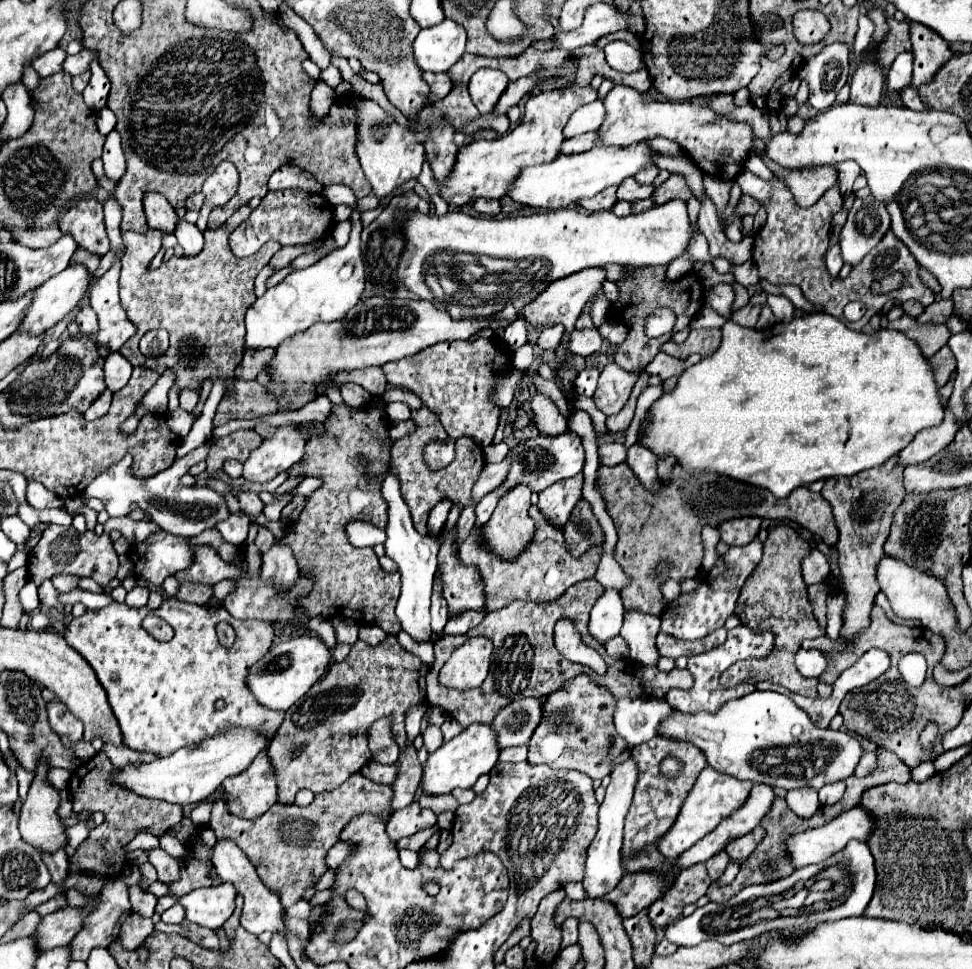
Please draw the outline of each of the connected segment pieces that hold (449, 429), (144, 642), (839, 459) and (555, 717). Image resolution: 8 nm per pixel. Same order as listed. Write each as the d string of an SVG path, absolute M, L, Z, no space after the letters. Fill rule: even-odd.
M478 337L474 341L452 341L452 343L436 343L434 347L430 349L424 349L412 357L404 357L400 361L392 361L392 363L386 363L382 369L386 373L386 379L388 383L396 385L396 387L406 387L408 391L412 391L414 395L418 395L422 399L422 403L434 411L446 433L450 435L450 439L458 439L458 437L470 437L474 439L478 445L482 447L488 447L494 439L494 433L496 433L496 427L498 427L498 417L502 413L500 407L496 407L490 399L488 399L488 393L494 385L494 381L498 379L498 373L506 371L510 367L510 357L504 355L500 349L498 349L498 343L494 339L484 339L484 337Z
M174 597L166 599L158 609L154 609L154 615L166 619L174 627L176 635L172 637L172 641L160 643L150 633L144 631L140 623L146 617L146 607L134 609L128 607L126 603L116 603L116 601L104 609L86 611L82 617L72 619L64 631L66 643L74 647L96 671L98 681L108 695L110 709L120 725L122 743L128 749L140 753L166 757L182 747L198 745L204 739L212 737L216 731L226 727L262 727L264 731L268 731L270 737L274 737L276 729L284 719L284 713L262 707L246 685L248 667L268 653L274 639L274 627L262 621L238 621L232 615L228 615L224 607L200 607L192 603L182 603ZM222 621L236 627L236 643L232 645L232 649L224 649L218 643L216 625ZM114 673L118 675L118 681L110 679ZM218 699L224 701L222 709L214 707Z
M810 313L792 319L790 323L776 323L764 331L758 329L744 329L736 325L732 319L728 319L722 327L722 343L720 347L710 355L698 361L696 365L688 367L676 387L670 393L662 393L660 399L652 403L646 415L646 427L644 433L640 435L640 445L650 449L658 459L666 459L668 455L676 457L676 463L684 467L686 471L712 471L716 475L724 475L736 481L744 481L756 487L764 487L772 491L778 499L784 499L794 491L796 487L810 485L818 479L828 479L828 477L840 477L840 475L856 475L864 469L872 469L876 465L882 465L888 461L892 455L900 453L918 431L936 427L944 417L944 405L938 399L938 387L934 383L934 373L926 357L920 353L920 347L912 343L904 333L900 331L888 331L880 329L872 335L864 335L860 331L848 329L842 321L828 313Z
M578 675L564 689L556 691L556 695L552 693L546 697L544 717L528 743L528 763L548 765L552 769L576 769L580 773L590 775L592 779L602 779L602 777L610 775L610 771L612 771L610 761L626 749L626 741L616 733L614 723L612 723L614 707L616 707L616 699L608 691L604 691L604 687L594 685L588 679L588 675Z

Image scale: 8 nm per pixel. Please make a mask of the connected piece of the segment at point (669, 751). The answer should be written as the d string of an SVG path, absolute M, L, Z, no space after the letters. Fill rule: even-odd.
M654 737L646 743L640 743L632 749L632 759L636 759L638 765L638 781L634 787L634 799L630 805L630 811L626 815L626 827L624 827L624 847L622 847L622 861L630 859L632 855L640 853L648 843L658 843L658 839L672 827L672 823L678 817L678 811L682 807L684 797L692 789L692 783L700 775L700 771L706 767L706 759L702 751L698 751L694 745L674 743L664 737ZM666 755L672 755L680 759L684 765L680 775L668 779L660 773L660 763Z

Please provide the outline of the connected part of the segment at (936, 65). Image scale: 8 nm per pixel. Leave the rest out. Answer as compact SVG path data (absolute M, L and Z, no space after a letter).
M920 23L910 25L910 39L912 39L912 53L914 53L914 77L912 87L920 87L930 83L930 79L940 71L944 63L952 57L948 43L938 35L932 33L930 27Z

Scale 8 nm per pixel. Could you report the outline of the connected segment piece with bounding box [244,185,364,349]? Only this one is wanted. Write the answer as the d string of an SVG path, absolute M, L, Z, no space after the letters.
M342 185L324 187L322 195L332 206L347 204L353 208L350 218L352 221L350 241L346 247L330 253L316 265L290 273L282 283L270 287L262 297L256 299L256 303L248 309L248 313L245 315L246 348L266 349L266 347L272 347L274 349L284 339L292 337L294 333L306 331L308 327L312 327L318 321L330 323L330 321L344 319L348 309L352 309L362 297L362 291L364 291L364 263L362 263L361 257L363 226L360 212L356 208L357 199L348 187L342 187Z

